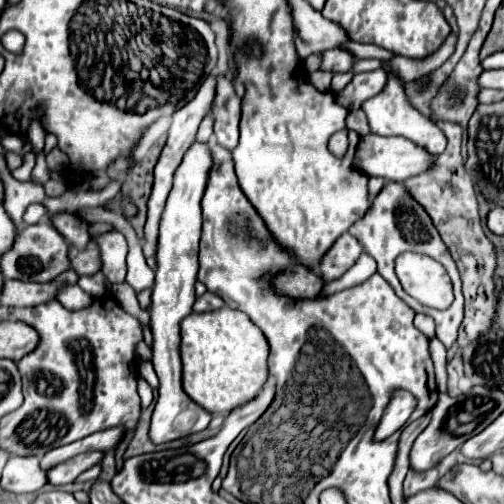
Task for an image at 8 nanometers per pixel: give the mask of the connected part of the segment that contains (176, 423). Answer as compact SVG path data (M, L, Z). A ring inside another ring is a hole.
M194 144L180 168L174 176L174 186L164 206L164 214L160 220L160 234L158 234L158 250L156 250L156 282L152 292L152 336L154 336L154 350L152 350L152 364L160 378L160 396L152 414L150 436L154 444L164 444L176 438L184 438L188 434L200 432L208 428L210 414L204 412L196 402L192 402L180 384L182 378L182 362L178 354L180 346L180 322L192 312L192 304L196 300L194 282L198 274L198 242L200 242L200 200L204 194L204 186L208 182L208 172L212 168L212 158L206 144Z

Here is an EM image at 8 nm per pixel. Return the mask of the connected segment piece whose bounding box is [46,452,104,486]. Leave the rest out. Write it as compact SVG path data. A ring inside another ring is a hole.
M86 452L86 454L80 454L76 458L70 458L70 460L62 462L60 466L54 466L52 470L46 472L48 484L62 486L62 484L74 482L84 470L88 470L90 466L102 462L102 456L104 456L102 452Z

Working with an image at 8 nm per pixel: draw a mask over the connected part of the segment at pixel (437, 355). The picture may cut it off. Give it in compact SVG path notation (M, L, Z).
M432 338L430 342L430 354L434 360L434 370L436 370L436 386L440 392L448 392L446 390L446 348L438 342L438 338Z

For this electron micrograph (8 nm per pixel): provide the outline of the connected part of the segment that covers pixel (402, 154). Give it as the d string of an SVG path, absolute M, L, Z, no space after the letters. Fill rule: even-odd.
M374 134L360 138L356 154L354 154L354 162L352 162L352 168L362 172L364 176L384 178L388 182L402 182L404 178L424 172L428 166L430 166L430 154L414 146L406 138L384 138L384 136L374 136Z

